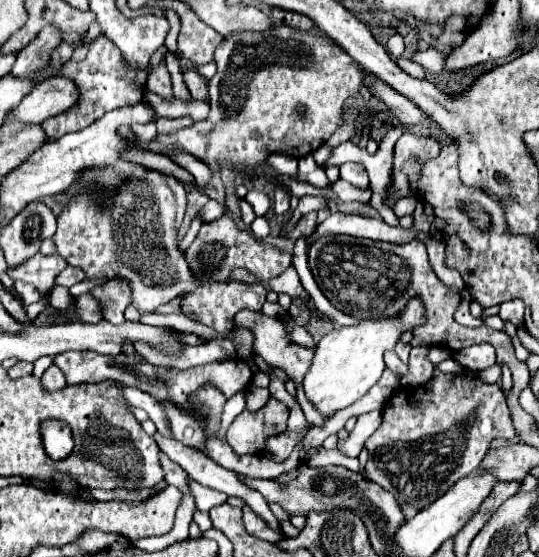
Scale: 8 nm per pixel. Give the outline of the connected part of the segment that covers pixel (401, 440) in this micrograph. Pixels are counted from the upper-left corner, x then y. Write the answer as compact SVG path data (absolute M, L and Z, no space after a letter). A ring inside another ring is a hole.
M434 368L432 378L426 382L422 392L416 394L414 388L408 390L402 386L386 402L380 428L364 442L368 450L366 476L388 490L400 504L402 514L410 518L416 510L422 510L440 498L460 478L472 474L494 438L514 438L514 434L510 410L498 384L486 384L472 374L444 373Z

